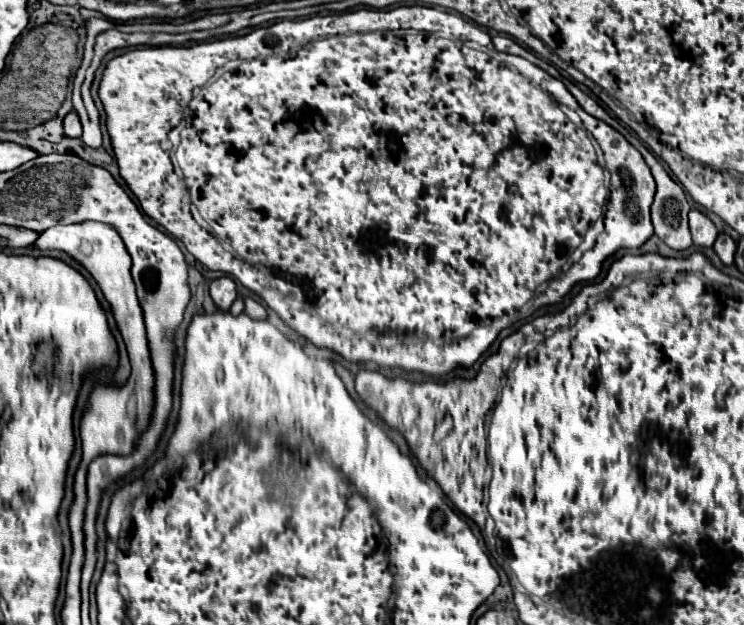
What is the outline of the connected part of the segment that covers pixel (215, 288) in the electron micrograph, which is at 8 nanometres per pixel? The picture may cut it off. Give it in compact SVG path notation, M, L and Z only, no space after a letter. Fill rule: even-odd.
M222 276L222 278L216 278L210 282L210 296L214 300L214 304L218 306L218 310L222 312L228 312L232 302L236 300L236 284L232 278L228 276Z

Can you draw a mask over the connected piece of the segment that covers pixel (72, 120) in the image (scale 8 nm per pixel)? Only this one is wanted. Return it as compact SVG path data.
M70 112L64 118L64 134L68 138L80 138L80 134L82 134L82 124L80 124L80 120L78 120L78 116L74 112Z

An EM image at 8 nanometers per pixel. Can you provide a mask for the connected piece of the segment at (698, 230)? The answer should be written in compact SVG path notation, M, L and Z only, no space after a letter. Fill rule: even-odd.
M690 210L688 218L690 218L690 232L694 244L700 248L710 248L718 236L718 230L712 224L712 220L698 210Z

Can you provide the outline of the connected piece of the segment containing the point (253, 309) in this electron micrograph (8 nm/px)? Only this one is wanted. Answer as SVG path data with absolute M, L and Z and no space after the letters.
M245 297L244 304L246 304L246 310L244 310L244 312L246 312L252 320L266 320L267 311L261 303L252 300L251 297Z

